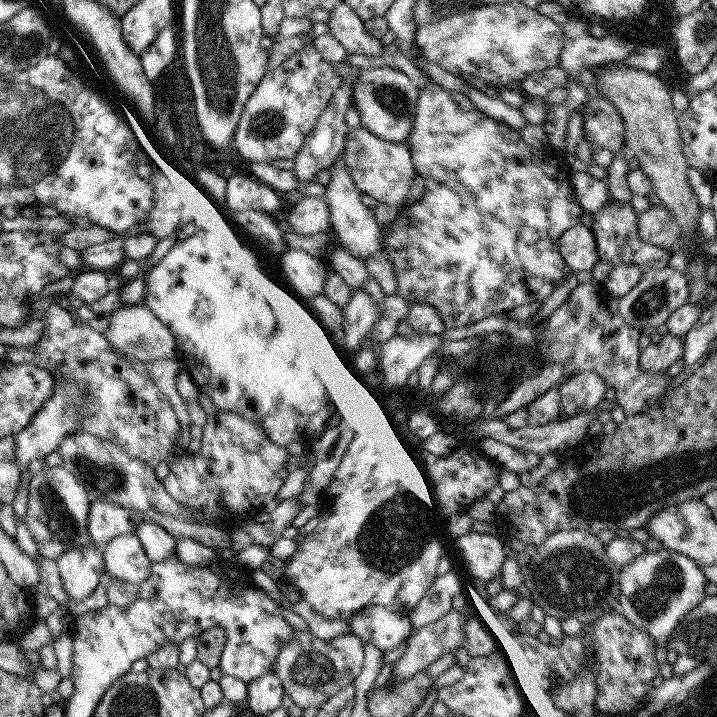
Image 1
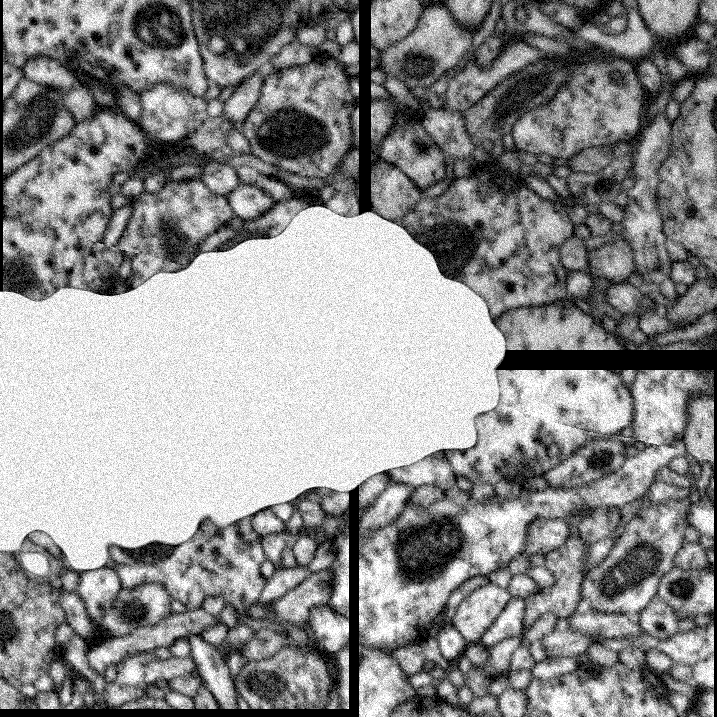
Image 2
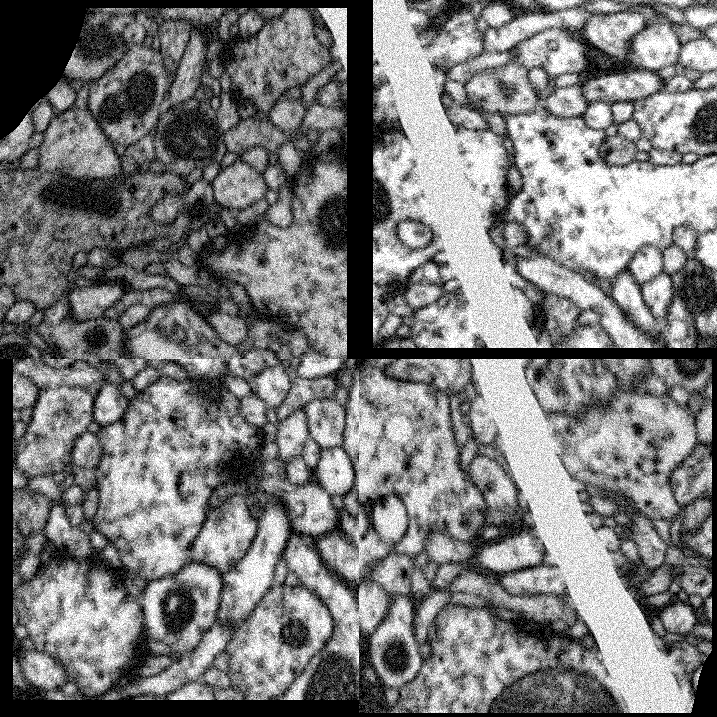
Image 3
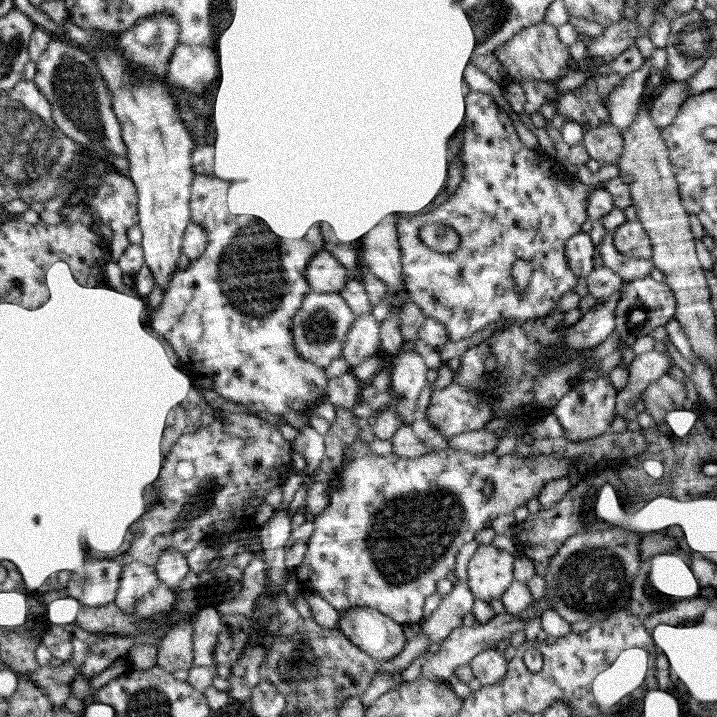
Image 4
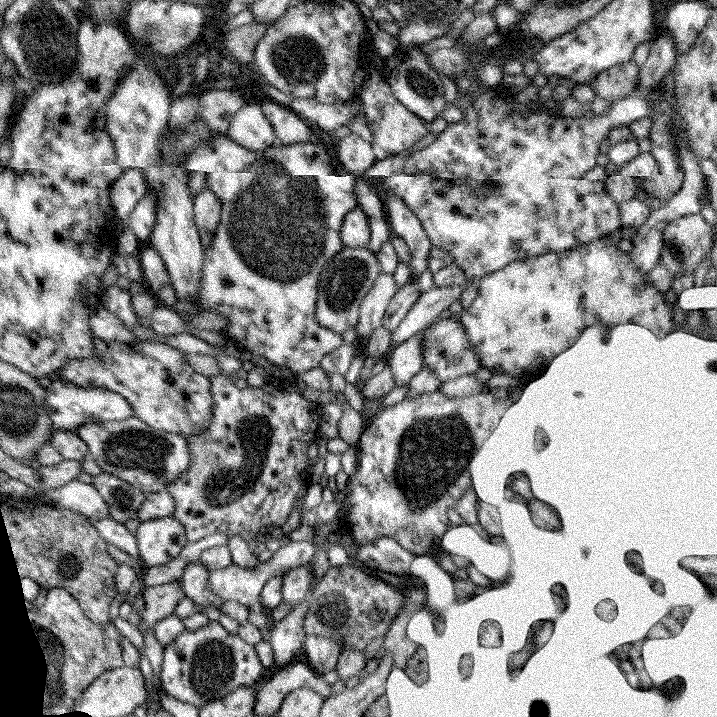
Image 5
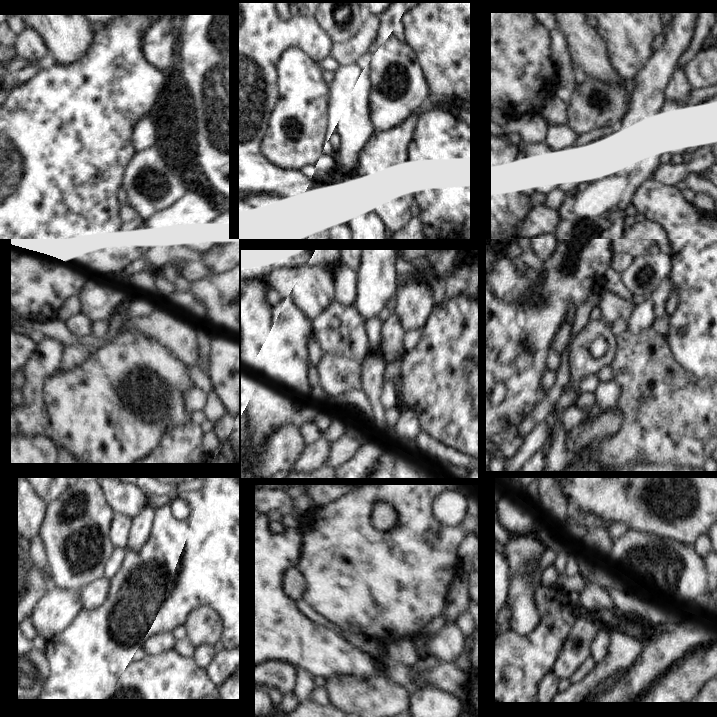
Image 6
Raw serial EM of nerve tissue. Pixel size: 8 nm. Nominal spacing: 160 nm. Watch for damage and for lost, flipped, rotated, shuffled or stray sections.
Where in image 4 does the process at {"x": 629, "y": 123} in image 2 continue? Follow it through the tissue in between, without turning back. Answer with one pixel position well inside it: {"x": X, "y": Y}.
{"x": 587, "y": 106}

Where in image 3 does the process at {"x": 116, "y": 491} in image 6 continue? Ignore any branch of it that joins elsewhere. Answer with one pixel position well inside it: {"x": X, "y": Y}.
{"x": 625, "y": 289}

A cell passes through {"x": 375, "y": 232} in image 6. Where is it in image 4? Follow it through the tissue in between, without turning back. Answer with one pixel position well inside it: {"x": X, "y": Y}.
{"x": 363, "y": 343}

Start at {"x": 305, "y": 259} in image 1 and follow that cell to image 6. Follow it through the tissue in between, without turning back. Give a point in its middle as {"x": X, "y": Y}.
{"x": 314, "y": 289}

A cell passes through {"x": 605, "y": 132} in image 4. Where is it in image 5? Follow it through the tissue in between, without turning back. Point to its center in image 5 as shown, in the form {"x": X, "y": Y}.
{"x": 616, "y": 83}

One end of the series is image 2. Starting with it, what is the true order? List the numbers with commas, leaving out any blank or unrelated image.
2, 5, 4, 1, 3, 6

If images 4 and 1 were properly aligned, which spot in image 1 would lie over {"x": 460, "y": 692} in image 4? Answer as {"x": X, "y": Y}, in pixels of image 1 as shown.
{"x": 463, "y": 672}

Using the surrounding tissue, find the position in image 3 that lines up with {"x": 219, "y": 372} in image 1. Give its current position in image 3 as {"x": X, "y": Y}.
{"x": 438, "y": 420}

